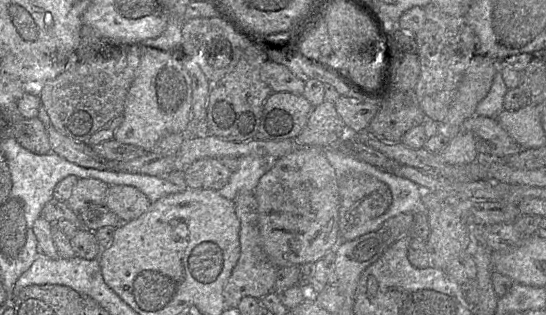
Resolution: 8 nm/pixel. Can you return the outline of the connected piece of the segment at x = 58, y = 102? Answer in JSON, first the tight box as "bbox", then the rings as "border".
{"bbox":[36,24,141,144],"border":[[[83,24],[73,61],[56,78],[38,86],[36,92],[51,125],[70,139],[87,144],[96,131],[122,114],[128,90],[136,75],[141,43],[111,42]]]}

